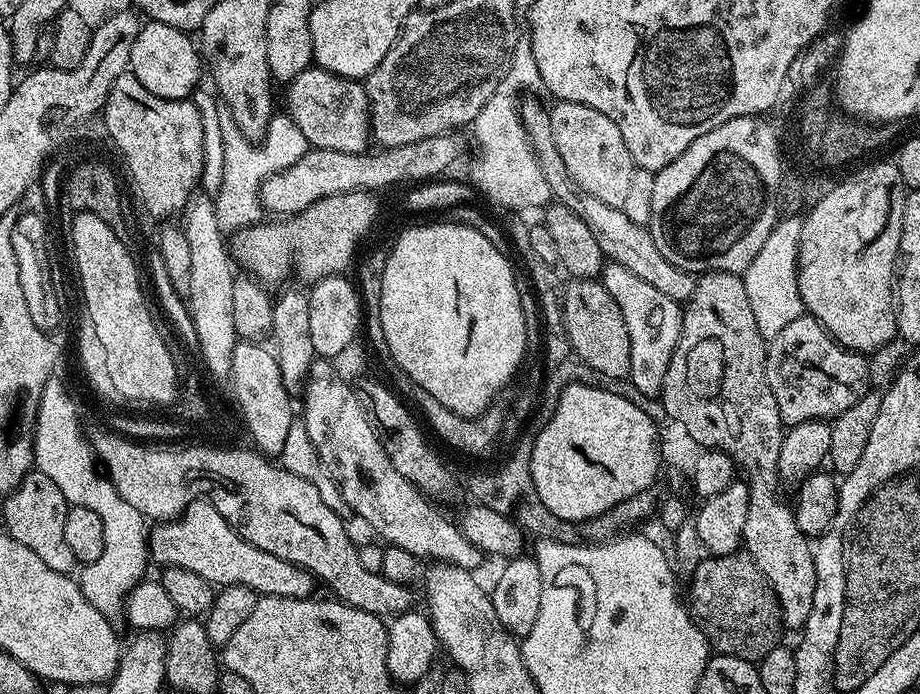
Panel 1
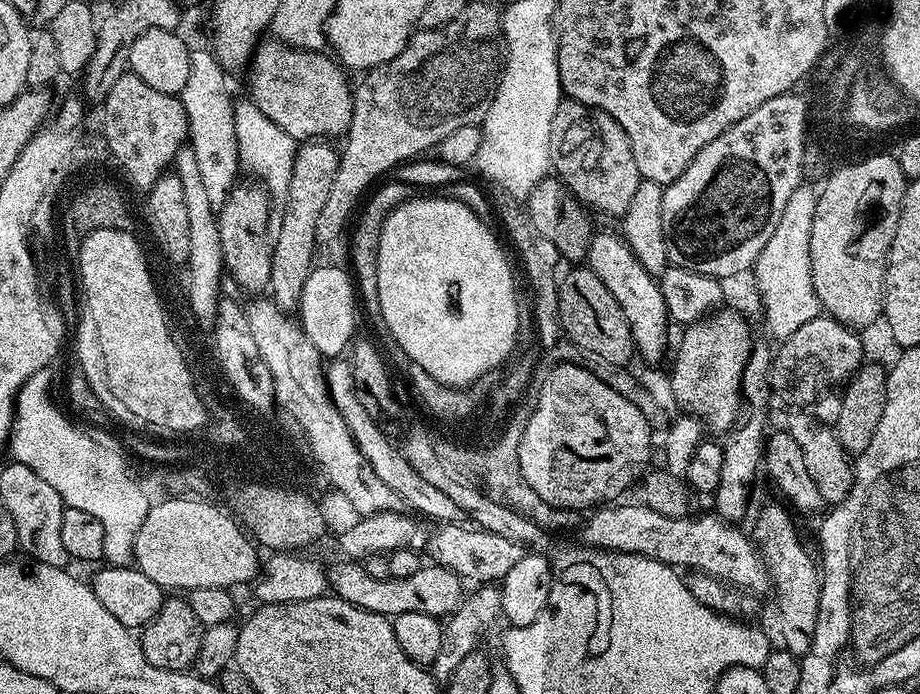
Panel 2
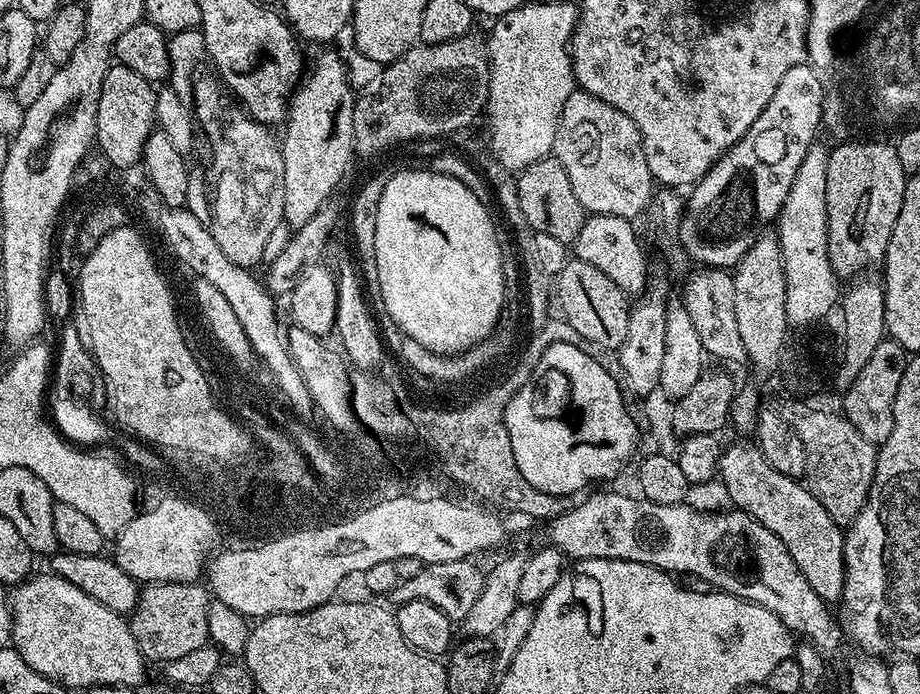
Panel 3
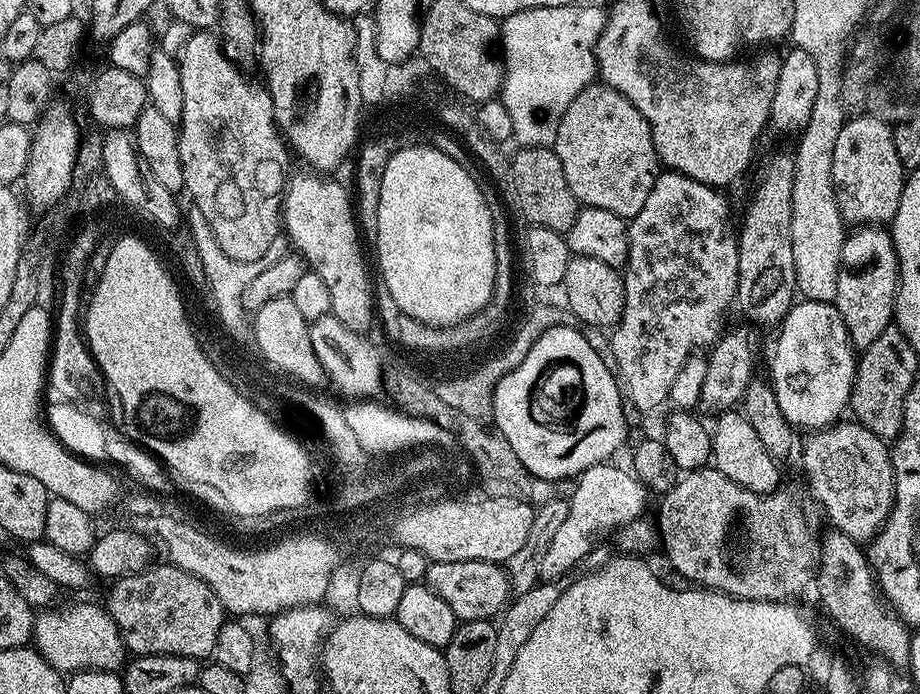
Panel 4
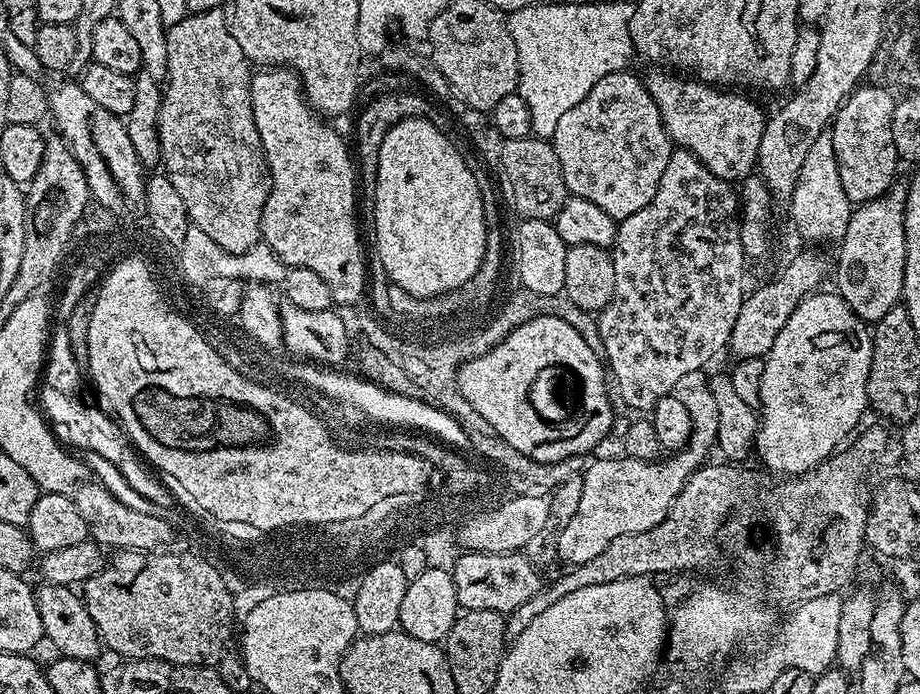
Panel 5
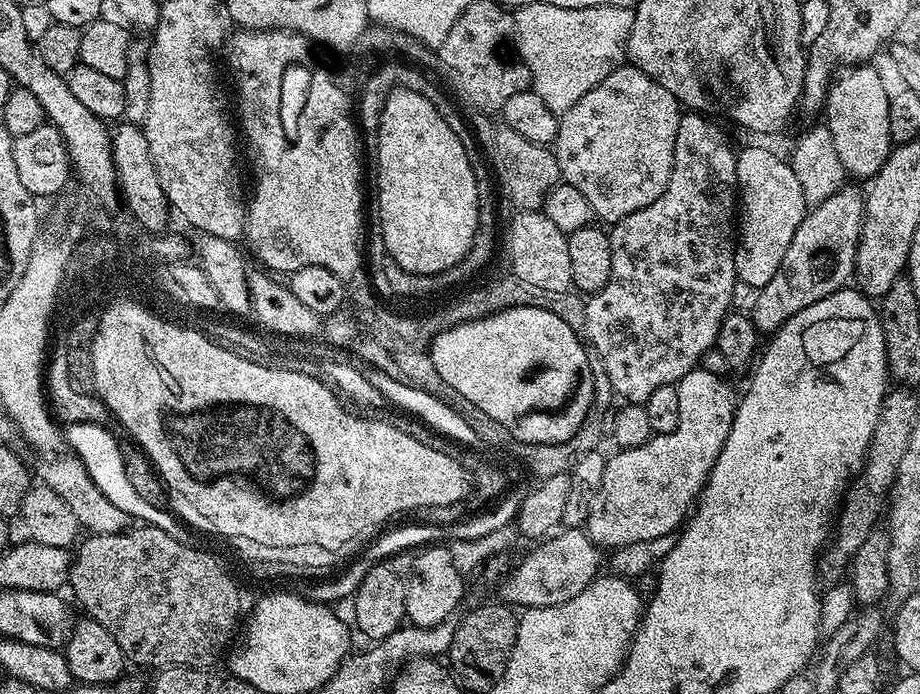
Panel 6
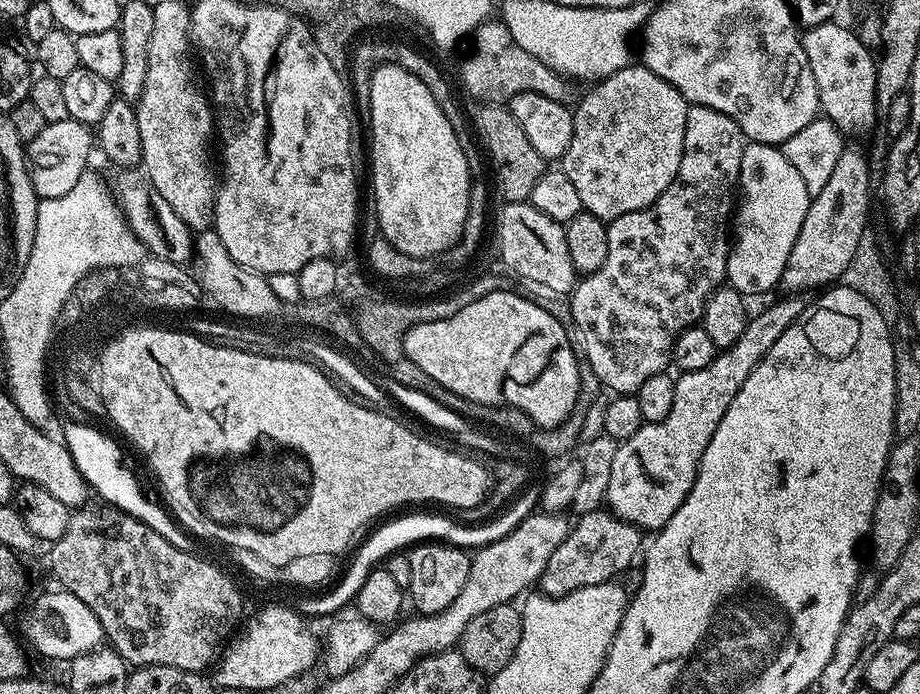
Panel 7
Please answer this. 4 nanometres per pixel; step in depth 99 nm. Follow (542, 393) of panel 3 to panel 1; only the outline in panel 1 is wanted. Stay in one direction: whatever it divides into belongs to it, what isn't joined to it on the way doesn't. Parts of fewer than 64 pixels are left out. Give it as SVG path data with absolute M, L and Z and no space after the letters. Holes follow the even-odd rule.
M592 382L566 385L558 400L554 416L550 418L549 424L544 426L543 430L535 437L536 441L532 447L532 457L530 458L529 466L532 481L534 482L534 490L538 490L538 498L542 498L542 506L546 506L546 510L550 510L550 514L558 514L558 518L563 520L589 520L606 510L610 510L610 506L618 506L618 502L630 498L630 494L638 494L657 483L656 475L660 472L660 444L656 441L656 434L658 438L658 427L647 417L647 414L643 413L642 410L638 410L632 402L620 397L611 387L604 387L606 388L595 388Z

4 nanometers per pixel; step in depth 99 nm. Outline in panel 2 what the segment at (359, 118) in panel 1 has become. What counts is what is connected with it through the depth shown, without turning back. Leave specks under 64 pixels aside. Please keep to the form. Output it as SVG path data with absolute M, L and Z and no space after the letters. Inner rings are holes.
M275 38L261 39L256 45L256 51L252 53L250 67L246 72L247 95L262 114L282 130L286 130L297 142L304 142L309 138L343 137L352 121L353 85L348 85L348 80L344 77L345 69L331 55L328 56L323 56L320 50L291 48Z

